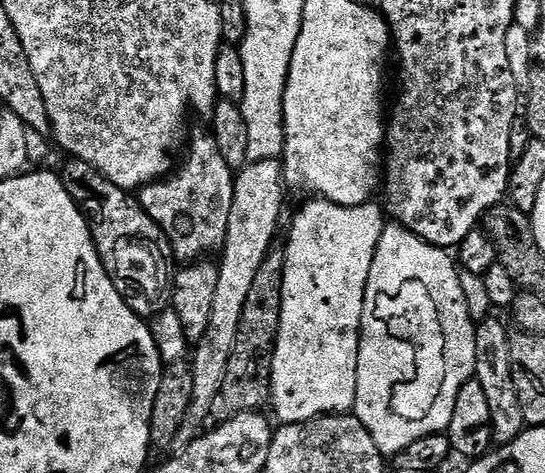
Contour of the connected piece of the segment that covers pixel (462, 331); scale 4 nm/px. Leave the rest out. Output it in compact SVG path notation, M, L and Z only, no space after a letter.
M399 224L385 225L382 236L378 240L378 248L374 256L374 264L370 264L370 276L366 284L364 311L360 321L360 347L358 348L358 388L356 389L356 404L354 413L362 424L366 424L366 432L374 436L374 444L378 444L381 454L394 456L402 452L414 440L422 440L427 434L445 433L450 424L450 416L454 416L454 400L458 400L458 392L462 392L462 384L473 381L476 373L474 364L474 336L476 322L470 316L470 308L466 308L466 295L462 292L461 271L447 249L432 246L426 240L414 236L404 226Z

